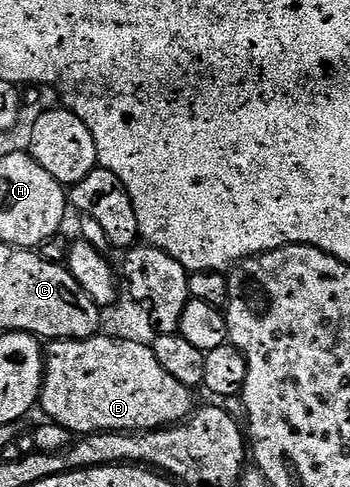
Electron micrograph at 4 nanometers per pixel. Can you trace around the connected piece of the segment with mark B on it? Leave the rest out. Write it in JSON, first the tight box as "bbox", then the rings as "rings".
{"bbox":[39,335,193,435],"rings":[[[97,335],[87,337],[84,341],[53,341],[49,340],[46,345],[44,355],[44,384],[40,387],[39,408],[44,408],[44,417],[49,422],[56,422],[69,430],[72,435],[87,435],[89,433],[146,433],[150,429],[166,429],[170,425],[177,425],[179,421],[184,420],[189,413],[193,412],[192,405],[193,390],[187,389],[174,375],[169,375],[158,363],[154,355],[151,344],[142,342],[127,342],[124,339],[114,339]]]}

